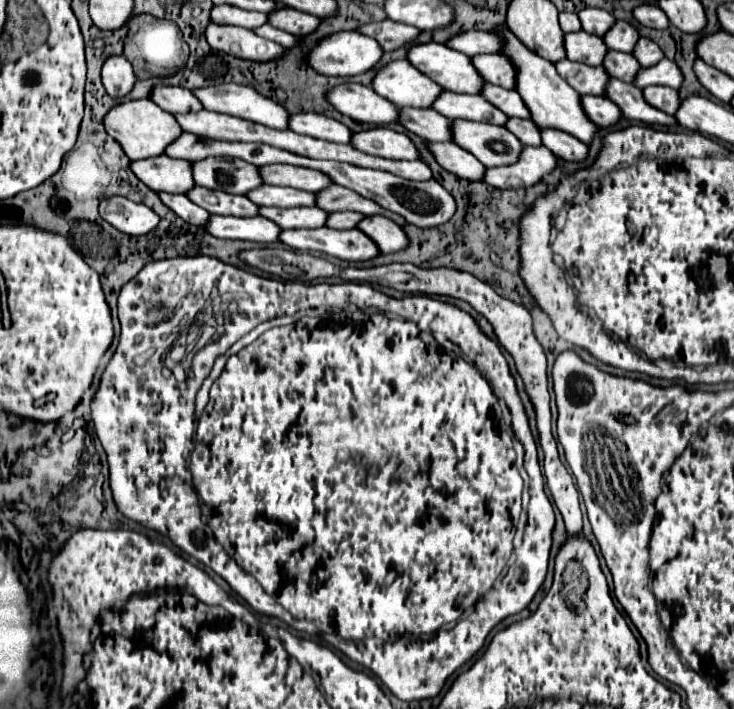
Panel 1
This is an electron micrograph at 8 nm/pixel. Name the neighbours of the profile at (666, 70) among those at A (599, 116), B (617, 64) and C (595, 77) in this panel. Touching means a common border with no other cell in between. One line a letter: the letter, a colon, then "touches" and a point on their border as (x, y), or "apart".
A: apart
B: touches (635, 74)
C: apart

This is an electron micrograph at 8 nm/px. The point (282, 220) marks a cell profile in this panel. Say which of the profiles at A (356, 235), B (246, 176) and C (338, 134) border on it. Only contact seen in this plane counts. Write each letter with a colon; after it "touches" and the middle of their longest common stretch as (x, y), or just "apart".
A: touches (303, 228)
B: apart
C: apart

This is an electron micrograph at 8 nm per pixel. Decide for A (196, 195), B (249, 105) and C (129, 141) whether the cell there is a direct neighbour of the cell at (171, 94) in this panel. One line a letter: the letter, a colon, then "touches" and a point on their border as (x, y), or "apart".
A: apart
B: touches (196, 98)
C: touches (159, 106)

